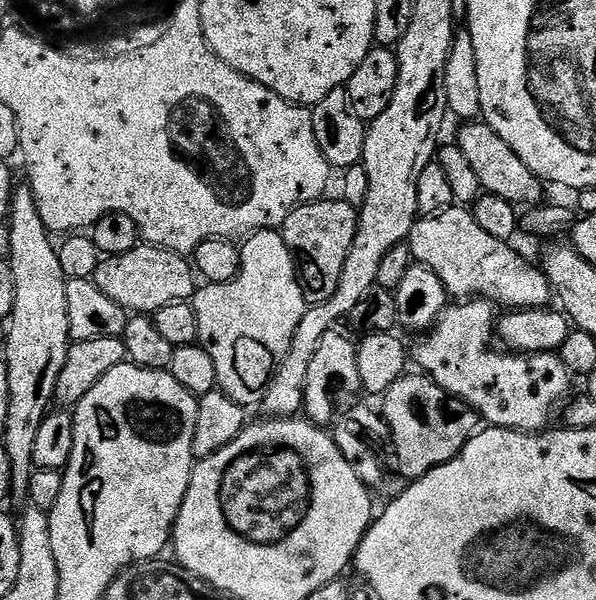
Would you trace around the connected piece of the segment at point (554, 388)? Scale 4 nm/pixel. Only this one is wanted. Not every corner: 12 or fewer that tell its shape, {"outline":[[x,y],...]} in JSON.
{"outline":[[453,301],[411,359],[488,426],[541,433],[560,354],[493,348],[494,304]]}

